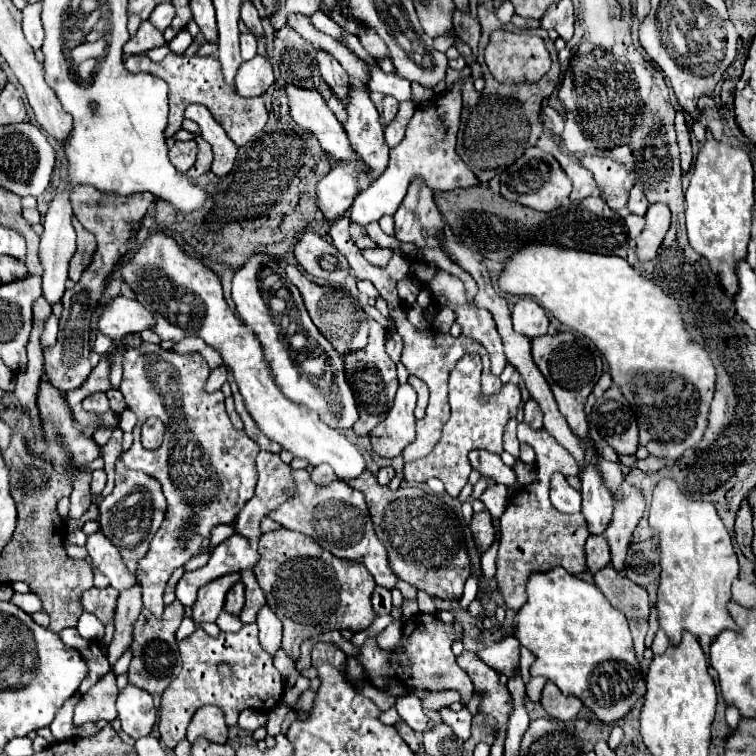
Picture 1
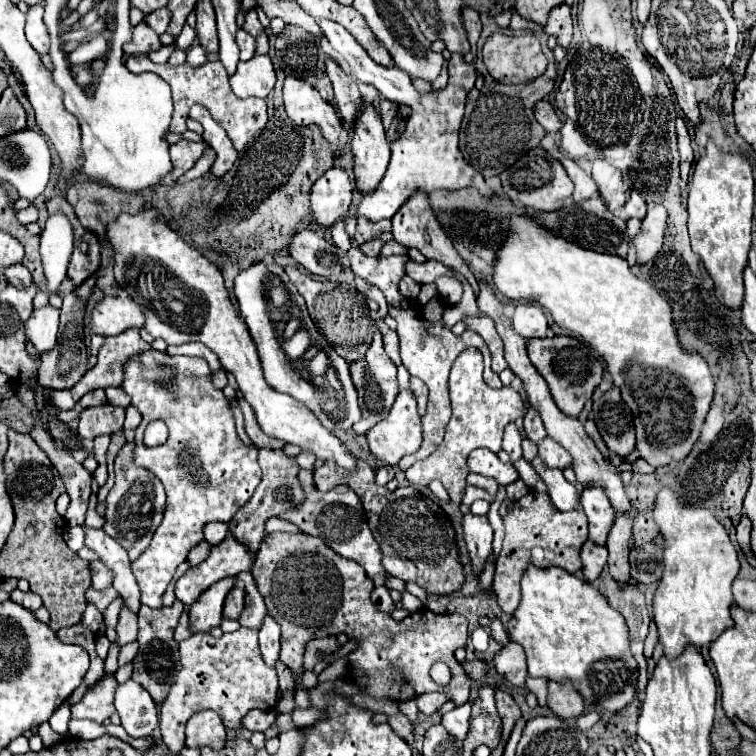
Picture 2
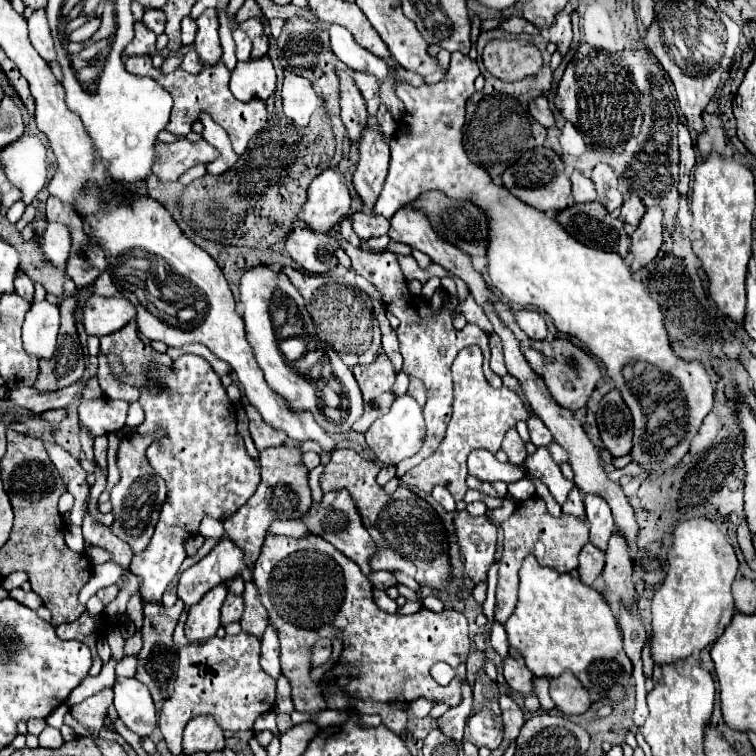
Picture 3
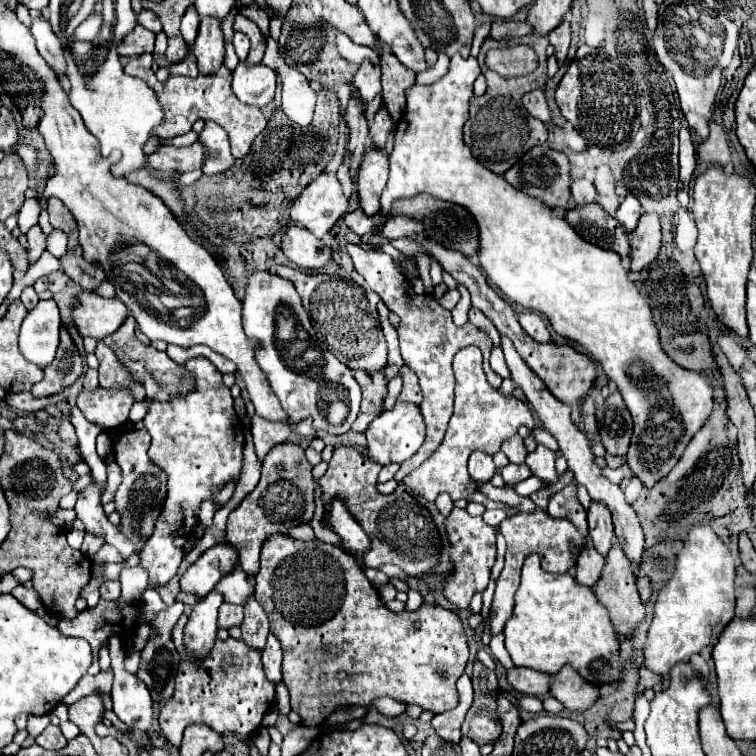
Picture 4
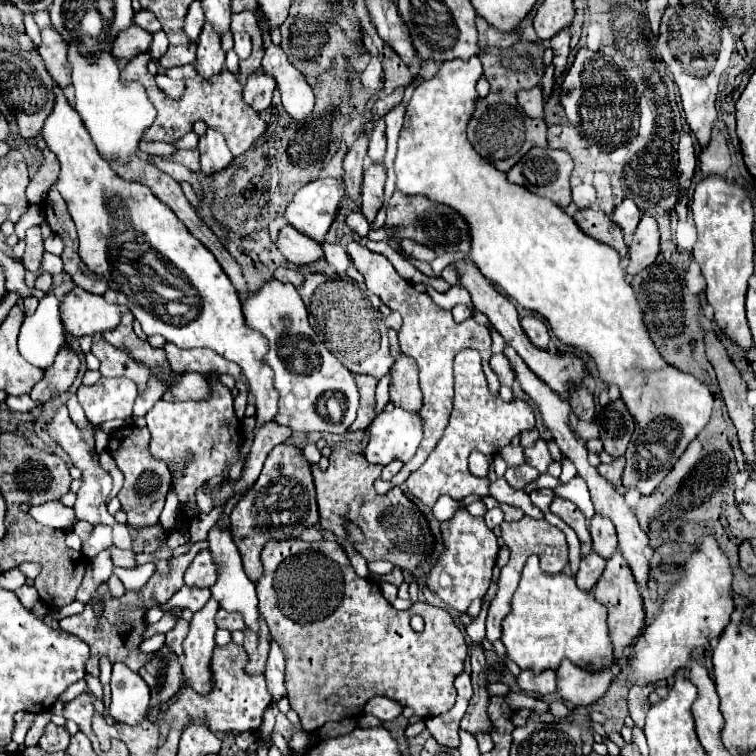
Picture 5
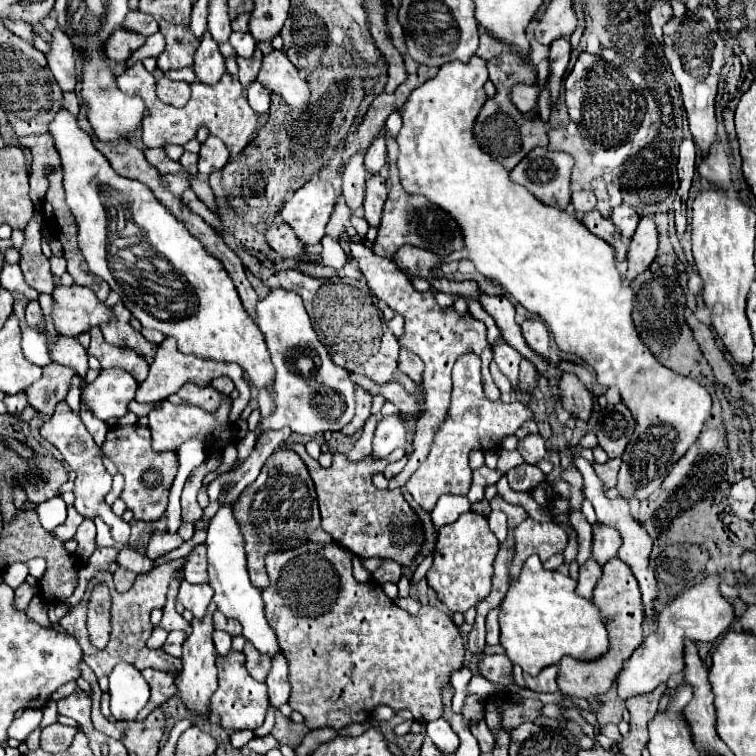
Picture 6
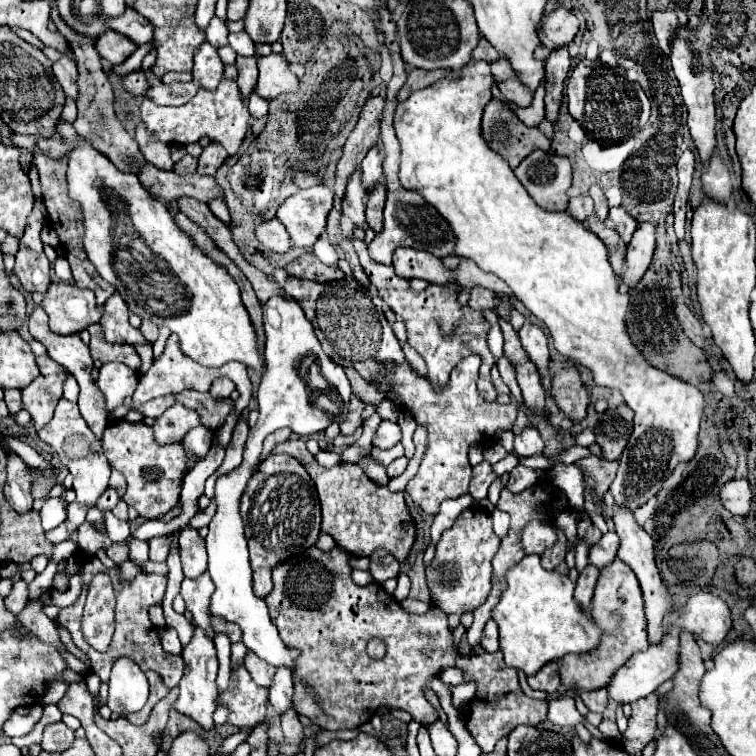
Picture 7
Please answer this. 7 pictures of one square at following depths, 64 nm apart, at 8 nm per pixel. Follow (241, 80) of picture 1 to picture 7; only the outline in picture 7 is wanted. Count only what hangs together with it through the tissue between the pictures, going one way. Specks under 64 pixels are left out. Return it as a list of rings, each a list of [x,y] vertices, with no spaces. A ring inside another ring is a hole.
[[[252,92],[250,98],[248,98],[248,108],[250,108],[250,112],[252,112],[254,118],[262,118],[262,116],[268,114],[268,100],[262,98],[262,96],[258,96],[256,92]]]

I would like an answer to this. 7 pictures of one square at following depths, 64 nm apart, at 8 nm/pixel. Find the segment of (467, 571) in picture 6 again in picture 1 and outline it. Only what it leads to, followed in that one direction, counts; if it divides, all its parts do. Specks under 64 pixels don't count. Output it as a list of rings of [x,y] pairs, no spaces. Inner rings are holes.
[[[488,510],[476,512],[472,516],[472,532],[474,532],[474,540],[480,544],[482,550],[486,550],[492,540],[494,540],[494,526],[492,526],[492,516]]]

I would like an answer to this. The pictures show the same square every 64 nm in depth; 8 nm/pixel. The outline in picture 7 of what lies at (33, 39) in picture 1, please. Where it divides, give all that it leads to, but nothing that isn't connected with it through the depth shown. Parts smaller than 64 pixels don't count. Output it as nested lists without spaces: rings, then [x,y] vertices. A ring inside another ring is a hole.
[[[68,46],[66,52],[62,52],[60,60],[56,60],[52,64],[52,70],[54,70],[54,76],[60,82],[62,90],[66,92],[66,96],[76,100],[78,98],[78,84],[76,84],[78,72],[76,72],[76,64],[72,60],[72,48],[70,46]]]

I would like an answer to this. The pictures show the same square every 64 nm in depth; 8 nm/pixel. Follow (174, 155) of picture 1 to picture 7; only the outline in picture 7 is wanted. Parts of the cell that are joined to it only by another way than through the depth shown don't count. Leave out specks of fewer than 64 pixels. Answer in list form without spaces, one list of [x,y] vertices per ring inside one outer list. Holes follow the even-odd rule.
[[[186,154],[176,166],[174,166],[174,172],[180,172],[180,174],[190,174],[190,172],[196,172],[196,166],[198,166],[198,158]]]

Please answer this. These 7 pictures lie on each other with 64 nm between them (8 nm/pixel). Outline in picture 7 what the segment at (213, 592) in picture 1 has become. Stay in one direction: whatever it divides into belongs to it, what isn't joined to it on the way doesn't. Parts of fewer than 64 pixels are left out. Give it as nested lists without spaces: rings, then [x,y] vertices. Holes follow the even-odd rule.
[[[196,626],[190,644],[184,646],[182,658],[184,658],[184,676],[182,676],[180,684],[178,684],[180,694],[178,694],[178,700],[176,700],[176,710],[182,712],[182,714],[186,714],[186,716],[190,716],[190,718],[194,718],[204,730],[210,730],[214,726],[212,712],[216,710],[218,658],[216,658],[214,642],[208,638],[206,630],[202,630],[202,628]]]

